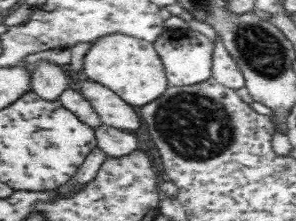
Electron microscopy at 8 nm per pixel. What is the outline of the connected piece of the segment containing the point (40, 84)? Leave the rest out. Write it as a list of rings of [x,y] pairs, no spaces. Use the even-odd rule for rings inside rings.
[[[39,61],[31,67],[30,88],[45,100],[59,100],[59,95],[69,89],[70,79],[56,63]]]

